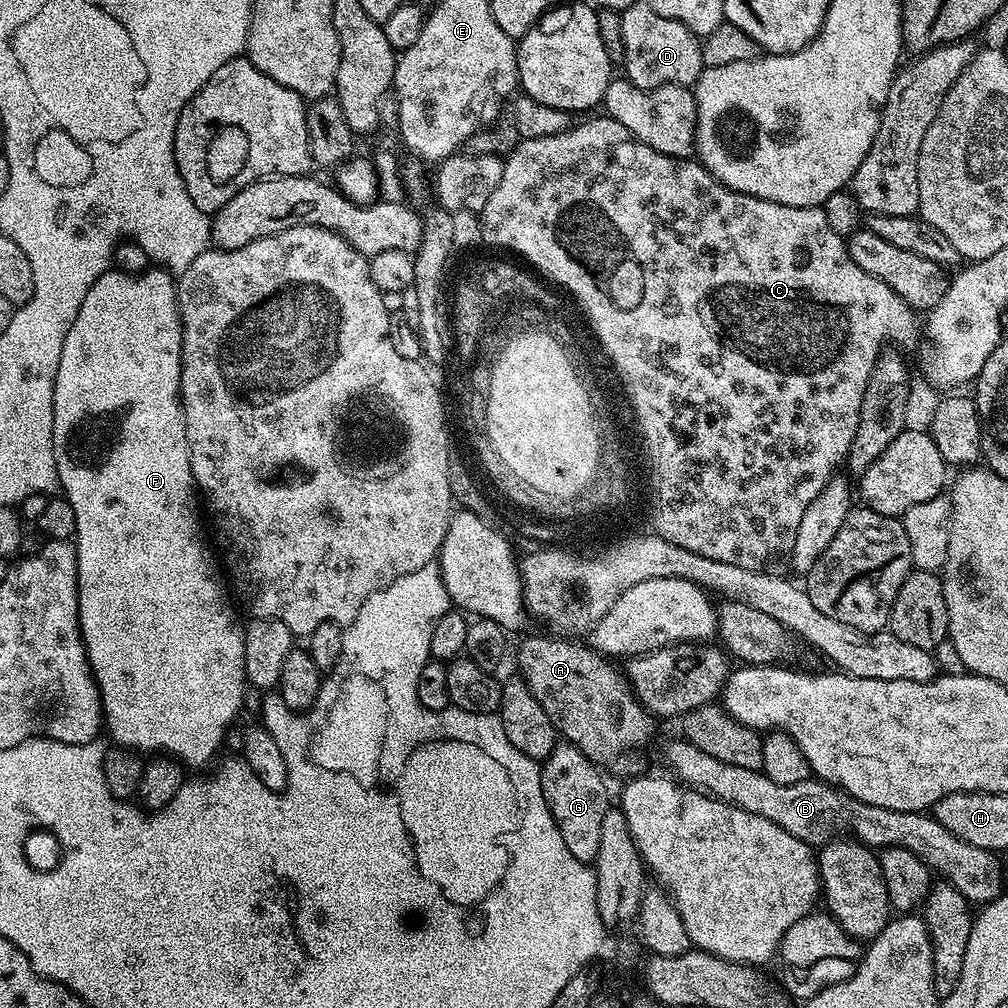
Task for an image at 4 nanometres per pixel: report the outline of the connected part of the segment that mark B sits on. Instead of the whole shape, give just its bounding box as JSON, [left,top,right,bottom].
[664,738,1006,905]

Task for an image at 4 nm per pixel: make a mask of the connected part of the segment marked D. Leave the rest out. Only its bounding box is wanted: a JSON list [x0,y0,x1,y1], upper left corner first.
[620,2,705,88]

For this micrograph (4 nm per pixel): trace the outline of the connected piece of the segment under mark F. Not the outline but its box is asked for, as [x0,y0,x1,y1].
[52,266,246,769]

